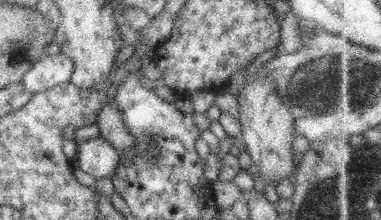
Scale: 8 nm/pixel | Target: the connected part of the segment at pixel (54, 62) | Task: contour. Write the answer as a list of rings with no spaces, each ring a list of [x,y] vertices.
[[[45,53],[23,74],[20,83],[29,93],[42,92],[67,82],[73,68],[73,62],[65,54]]]

